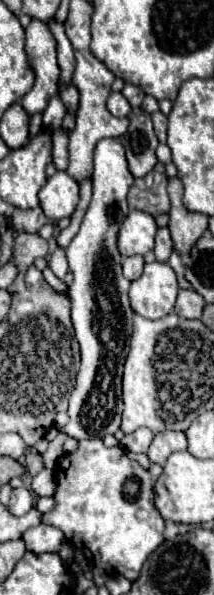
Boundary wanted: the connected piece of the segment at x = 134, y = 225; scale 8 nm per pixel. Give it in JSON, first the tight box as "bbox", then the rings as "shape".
{"bbox":[119,210,157,256],"shape":[[[131,210],[119,230],[119,252],[123,256],[147,254],[155,246],[157,224],[155,218],[147,212]]]}

